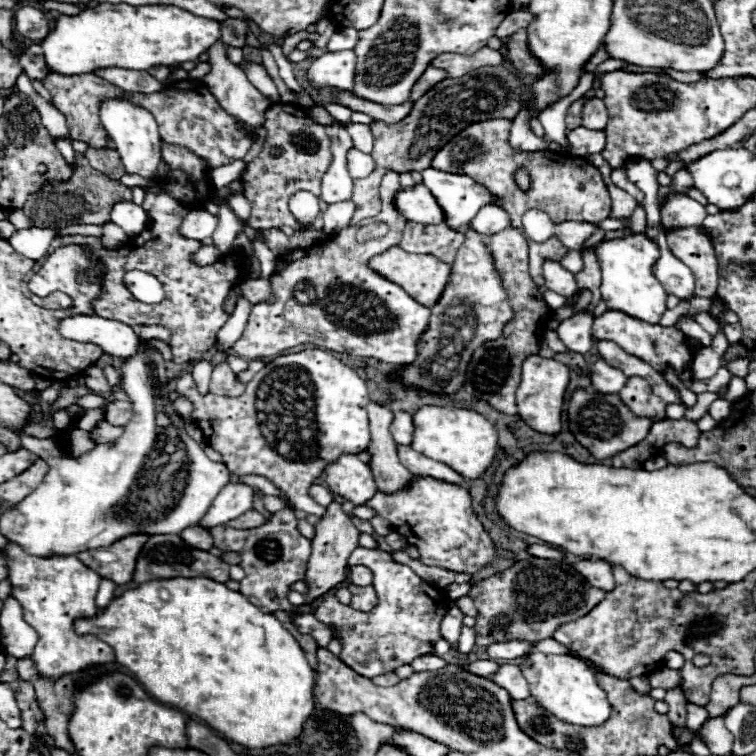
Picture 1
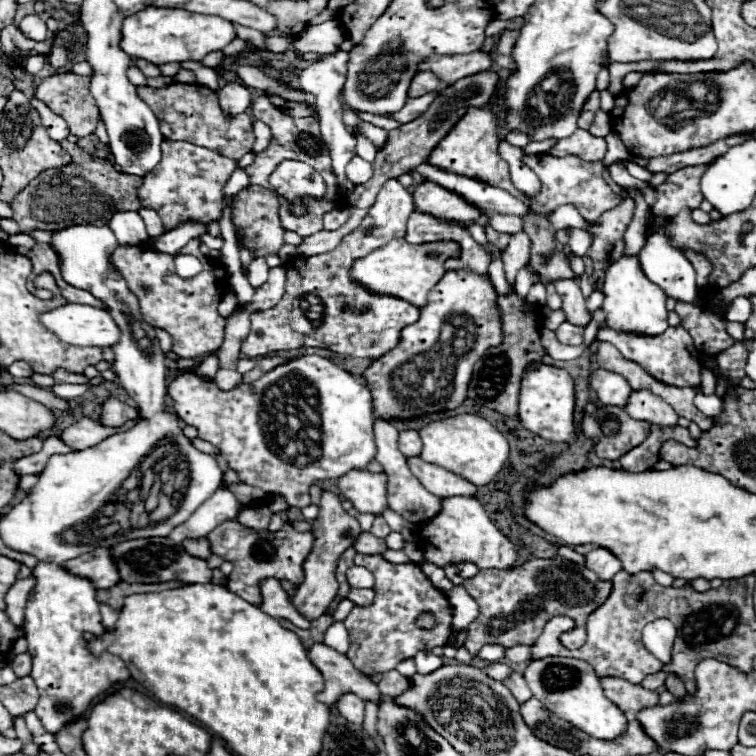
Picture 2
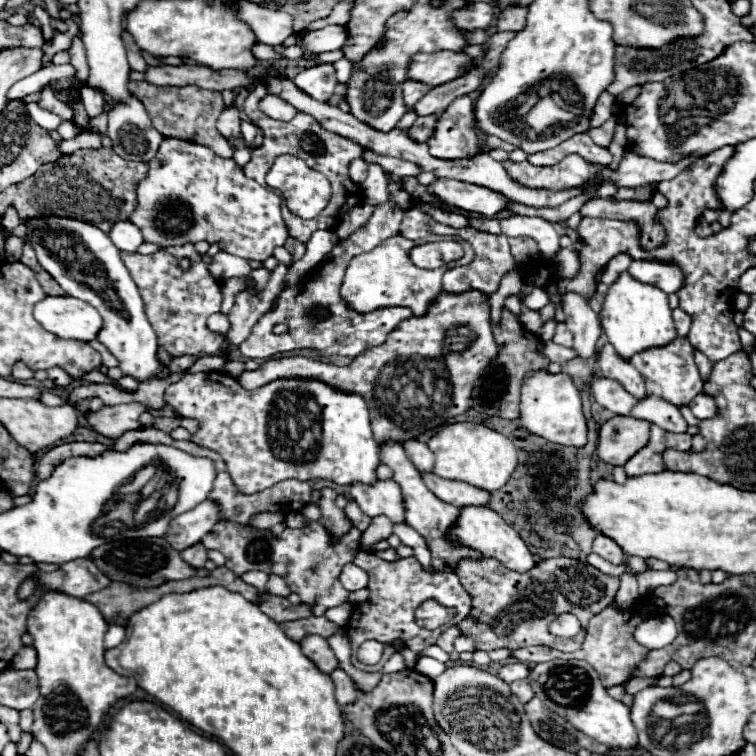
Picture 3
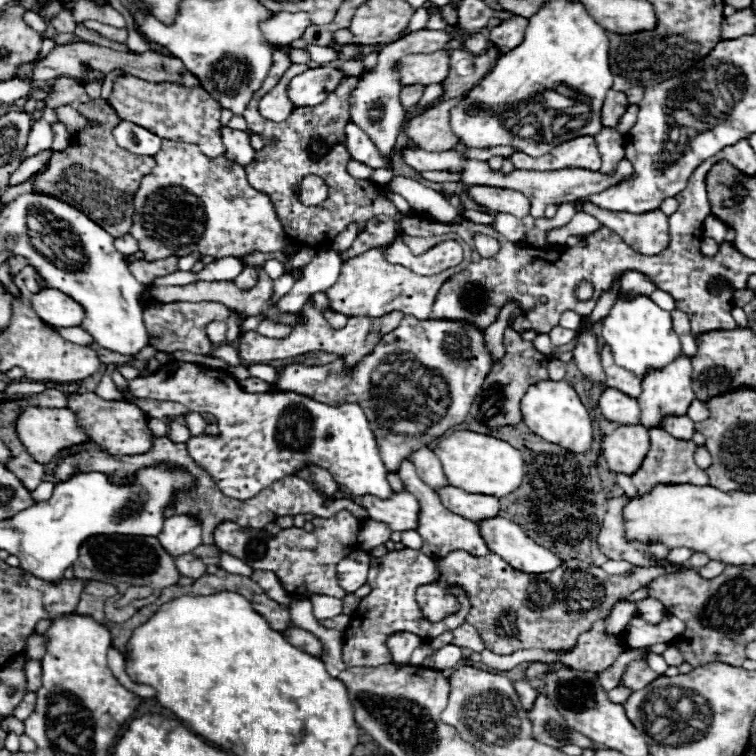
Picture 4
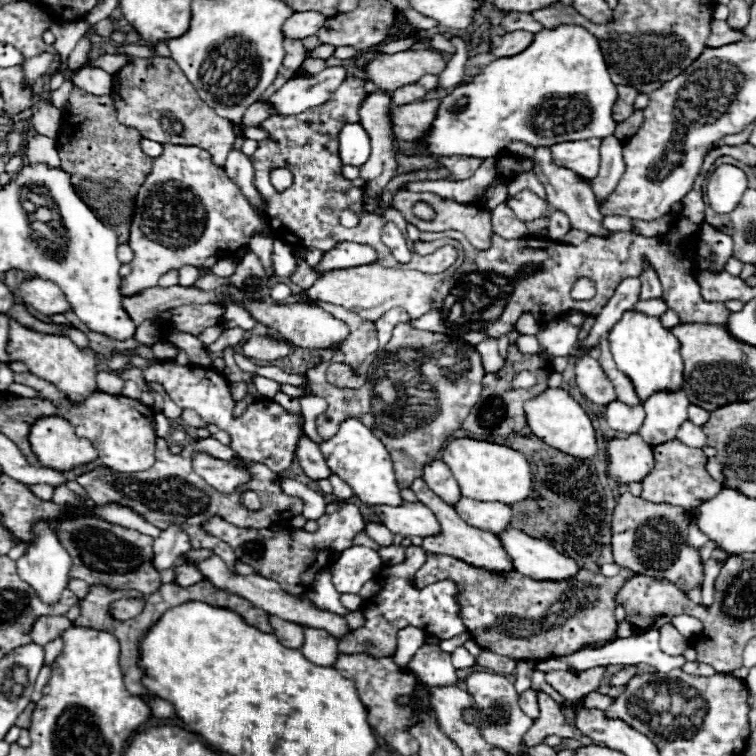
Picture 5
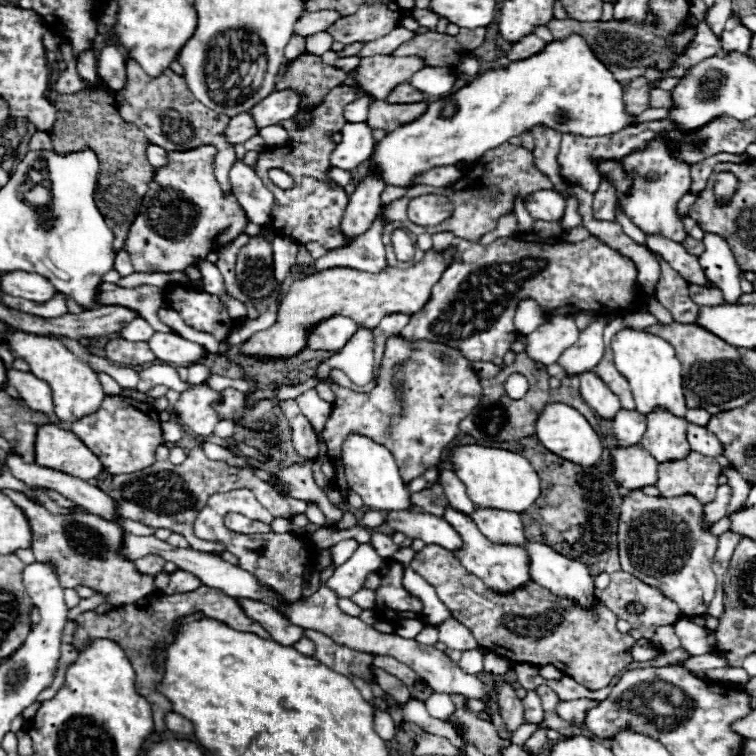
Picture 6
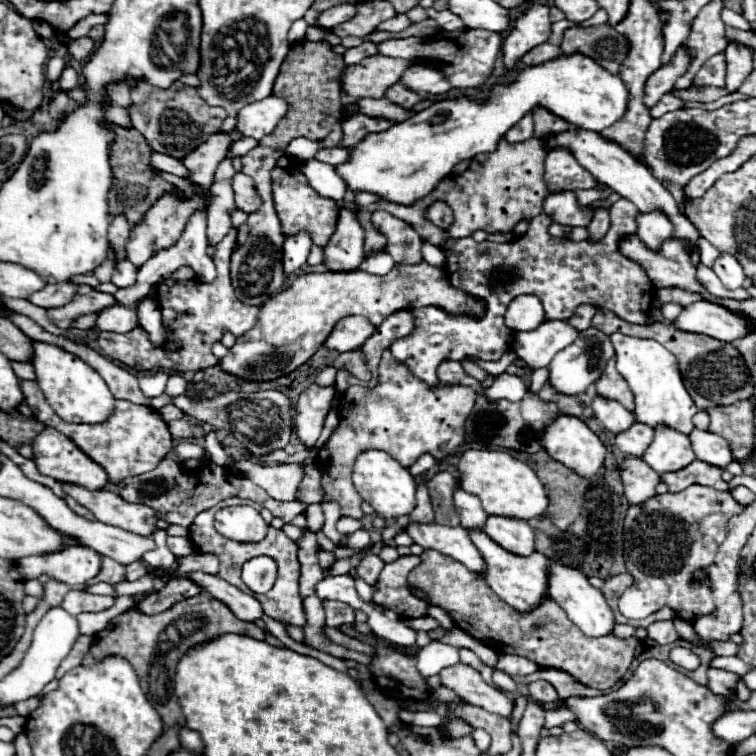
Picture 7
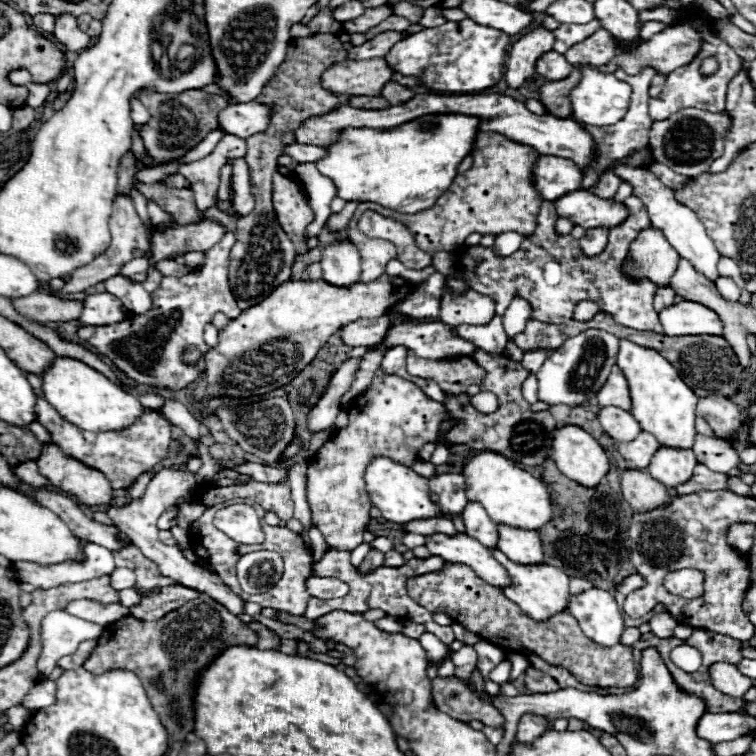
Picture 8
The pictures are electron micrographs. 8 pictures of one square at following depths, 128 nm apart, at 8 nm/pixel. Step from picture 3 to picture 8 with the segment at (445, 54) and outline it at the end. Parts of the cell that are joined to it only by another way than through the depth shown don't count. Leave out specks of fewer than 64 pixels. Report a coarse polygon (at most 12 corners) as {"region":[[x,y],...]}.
{"region":[[384,58],[344,60],[322,74],[334,94],[380,96]]}

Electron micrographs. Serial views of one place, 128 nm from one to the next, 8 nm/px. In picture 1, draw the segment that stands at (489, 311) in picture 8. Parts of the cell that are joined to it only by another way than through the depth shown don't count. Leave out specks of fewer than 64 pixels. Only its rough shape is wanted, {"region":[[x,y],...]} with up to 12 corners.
{"region":[[400,246],[368,260],[422,306],[434,306],[450,264]]}

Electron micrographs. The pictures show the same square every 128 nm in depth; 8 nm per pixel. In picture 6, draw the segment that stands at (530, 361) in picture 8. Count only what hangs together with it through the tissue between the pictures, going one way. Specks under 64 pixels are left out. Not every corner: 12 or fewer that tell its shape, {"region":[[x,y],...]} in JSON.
{"region":[[552,316],[526,336],[526,354],[544,366],[578,340],[574,320]]}

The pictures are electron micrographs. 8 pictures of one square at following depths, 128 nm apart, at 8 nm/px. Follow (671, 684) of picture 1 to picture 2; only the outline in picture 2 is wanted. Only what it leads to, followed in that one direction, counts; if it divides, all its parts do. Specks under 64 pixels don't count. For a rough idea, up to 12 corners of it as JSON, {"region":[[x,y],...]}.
{"region":[[666,672],[648,674],[640,684],[656,690],[666,680]]}

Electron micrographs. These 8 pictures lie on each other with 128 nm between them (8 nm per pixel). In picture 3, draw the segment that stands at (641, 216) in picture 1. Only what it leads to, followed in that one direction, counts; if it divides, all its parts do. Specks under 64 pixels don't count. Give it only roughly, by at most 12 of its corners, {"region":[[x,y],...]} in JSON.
{"region":[[628,254],[612,258],[604,268],[598,294],[606,298],[610,286],[628,270]]}

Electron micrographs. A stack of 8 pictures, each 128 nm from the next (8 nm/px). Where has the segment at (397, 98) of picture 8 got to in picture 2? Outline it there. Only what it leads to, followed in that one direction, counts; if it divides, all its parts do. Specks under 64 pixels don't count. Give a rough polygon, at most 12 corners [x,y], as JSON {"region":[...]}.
{"region":[[418,72],[412,78],[408,96],[418,98],[438,90],[440,80],[434,74]]}

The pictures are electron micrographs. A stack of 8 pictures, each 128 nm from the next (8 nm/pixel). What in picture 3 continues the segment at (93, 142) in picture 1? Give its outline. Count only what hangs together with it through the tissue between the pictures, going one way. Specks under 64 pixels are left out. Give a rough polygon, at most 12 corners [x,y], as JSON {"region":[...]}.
{"region":[[82,100],[72,106],[72,122],[88,130],[88,114],[82,106]]}

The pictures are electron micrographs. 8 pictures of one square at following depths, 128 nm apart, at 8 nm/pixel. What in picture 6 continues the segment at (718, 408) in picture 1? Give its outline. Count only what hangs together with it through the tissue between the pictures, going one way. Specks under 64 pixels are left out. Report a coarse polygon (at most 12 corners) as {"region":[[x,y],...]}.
{"region":[[688,410],[686,418],[692,424],[706,426],[710,414],[706,410]]}

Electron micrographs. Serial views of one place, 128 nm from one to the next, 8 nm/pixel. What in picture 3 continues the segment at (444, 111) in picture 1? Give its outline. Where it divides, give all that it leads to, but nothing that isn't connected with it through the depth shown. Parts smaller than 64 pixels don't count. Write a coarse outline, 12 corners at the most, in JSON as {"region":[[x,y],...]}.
{"region":[[436,114],[418,120],[408,128],[416,142],[432,136]]}

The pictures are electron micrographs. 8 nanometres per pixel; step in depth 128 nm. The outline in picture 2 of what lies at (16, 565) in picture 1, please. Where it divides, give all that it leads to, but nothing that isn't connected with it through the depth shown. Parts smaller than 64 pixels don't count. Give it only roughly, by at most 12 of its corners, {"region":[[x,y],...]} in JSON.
{"region":[[40,562],[24,610],[36,716],[56,734],[130,670],[96,658],[94,586]]}

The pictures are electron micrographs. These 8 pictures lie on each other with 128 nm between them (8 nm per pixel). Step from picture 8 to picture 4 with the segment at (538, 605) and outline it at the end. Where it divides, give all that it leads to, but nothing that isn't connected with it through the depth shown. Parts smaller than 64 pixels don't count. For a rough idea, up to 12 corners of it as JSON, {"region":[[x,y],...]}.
{"region":[[410,460],[398,476],[420,502],[422,552],[492,554],[480,526],[450,512]]}

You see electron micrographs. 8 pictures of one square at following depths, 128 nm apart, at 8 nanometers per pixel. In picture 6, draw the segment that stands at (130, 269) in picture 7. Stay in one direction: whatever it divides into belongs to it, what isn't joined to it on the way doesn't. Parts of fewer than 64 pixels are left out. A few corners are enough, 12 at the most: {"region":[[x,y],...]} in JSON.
{"region":[[124,250],[114,258],[114,270],[122,278],[134,272]]}

